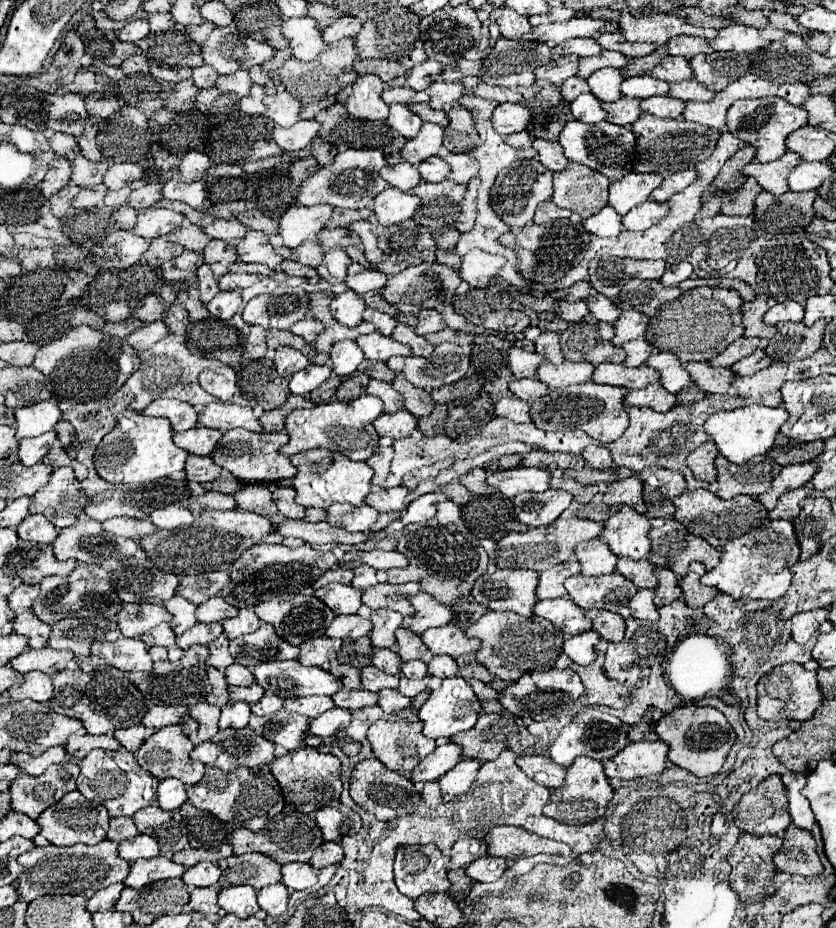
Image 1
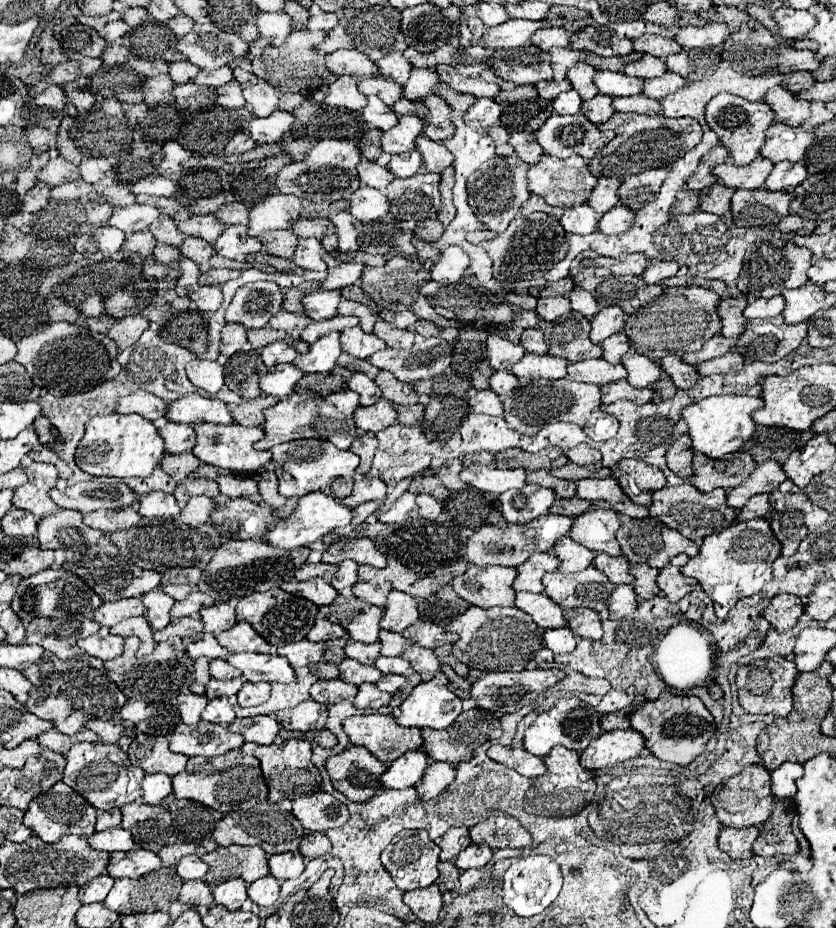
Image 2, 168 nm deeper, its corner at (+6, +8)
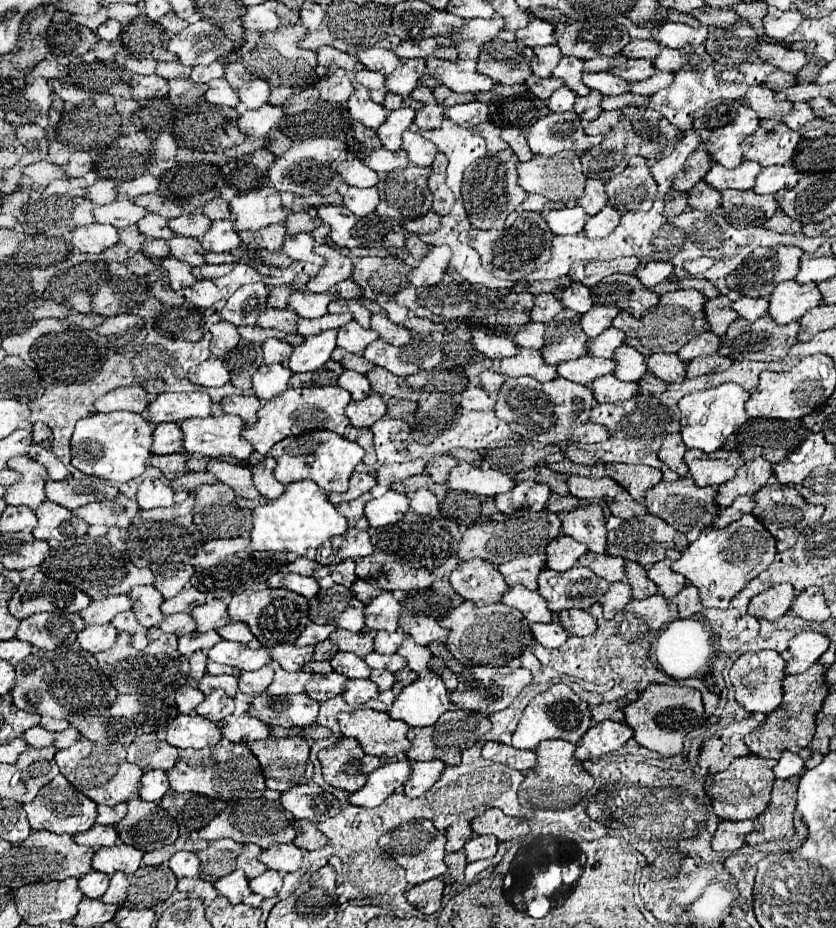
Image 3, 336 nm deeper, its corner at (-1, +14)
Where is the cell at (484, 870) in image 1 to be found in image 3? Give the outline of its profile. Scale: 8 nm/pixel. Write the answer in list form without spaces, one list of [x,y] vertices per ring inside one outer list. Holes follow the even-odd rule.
[[[473,836],[465,844],[467,862],[475,862],[481,858],[493,858],[497,852],[497,838],[495,836]]]

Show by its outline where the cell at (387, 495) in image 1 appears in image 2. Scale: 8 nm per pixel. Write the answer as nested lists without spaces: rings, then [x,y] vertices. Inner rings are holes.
[[[368,478],[368,480],[358,480],[354,482],[354,492],[344,498],[342,502],[348,506],[348,508],[356,508],[358,504],[364,504],[364,502],[370,502],[370,500],[384,500],[386,496],[386,482],[380,480],[380,478]]]

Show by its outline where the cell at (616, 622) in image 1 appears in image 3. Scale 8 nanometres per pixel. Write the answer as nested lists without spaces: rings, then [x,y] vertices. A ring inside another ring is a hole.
[[[561,610],[559,624],[569,632],[569,636],[587,636],[595,632],[595,620],[585,610]]]

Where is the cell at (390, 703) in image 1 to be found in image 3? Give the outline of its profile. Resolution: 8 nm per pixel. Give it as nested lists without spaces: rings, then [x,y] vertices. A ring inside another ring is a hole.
[[[347,680],[347,684],[343,686],[343,698],[351,706],[365,704],[373,698],[373,694],[377,696],[379,690],[371,680]]]

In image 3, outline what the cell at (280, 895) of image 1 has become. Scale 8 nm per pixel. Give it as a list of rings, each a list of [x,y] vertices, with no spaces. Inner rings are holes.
[[[267,870],[267,872],[263,872],[261,876],[249,880],[251,892],[253,892],[253,894],[259,894],[259,896],[263,896],[263,898],[277,896],[279,890],[281,890],[281,884],[283,884],[283,880],[281,880],[279,872],[275,872],[275,870]]]

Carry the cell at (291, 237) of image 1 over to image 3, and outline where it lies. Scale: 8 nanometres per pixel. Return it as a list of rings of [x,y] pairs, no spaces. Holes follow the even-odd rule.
[[[263,186],[247,194],[237,194],[231,198],[231,214],[235,216],[233,228],[241,230],[259,230],[275,222],[283,222],[291,212],[293,194],[277,192],[273,186]]]

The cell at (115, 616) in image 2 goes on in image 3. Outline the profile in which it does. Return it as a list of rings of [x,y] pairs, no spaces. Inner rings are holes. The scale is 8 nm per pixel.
[[[107,596],[103,600],[93,600],[79,612],[79,616],[85,620],[85,624],[109,624],[115,614],[125,610],[131,610],[131,600],[127,596]]]

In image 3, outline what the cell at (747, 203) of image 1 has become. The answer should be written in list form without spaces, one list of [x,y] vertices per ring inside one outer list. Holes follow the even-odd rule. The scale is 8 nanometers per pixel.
[[[703,180],[693,186],[693,190],[687,196],[687,206],[693,210],[703,210],[703,212],[713,212],[719,208],[719,198],[721,194],[715,188],[709,188]]]

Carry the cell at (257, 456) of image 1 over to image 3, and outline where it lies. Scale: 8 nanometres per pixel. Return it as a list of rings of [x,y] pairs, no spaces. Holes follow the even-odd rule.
[[[217,414],[207,418],[187,418],[179,424],[183,432],[183,448],[187,454],[193,456],[205,456],[205,458],[235,458],[239,462],[245,462],[251,456],[251,444],[247,444],[245,438],[241,438],[241,430],[245,428],[241,418],[235,418],[233,414]]]

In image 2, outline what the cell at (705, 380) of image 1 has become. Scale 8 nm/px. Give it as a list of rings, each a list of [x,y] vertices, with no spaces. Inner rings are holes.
[[[666,356],[664,360],[660,360],[664,372],[674,380],[674,384],[682,390],[686,388],[692,388],[698,380],[700,380],[700,374],[696,370],[696,366],[690,366],[686,364],[680,356]]]

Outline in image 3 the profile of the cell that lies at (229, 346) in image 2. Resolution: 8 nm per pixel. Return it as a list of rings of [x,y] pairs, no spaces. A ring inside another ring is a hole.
[[[217,322],[211,326],[211,354],[217,358],[223,358],[231,348],[239,342],[239,332],[229,322]]]

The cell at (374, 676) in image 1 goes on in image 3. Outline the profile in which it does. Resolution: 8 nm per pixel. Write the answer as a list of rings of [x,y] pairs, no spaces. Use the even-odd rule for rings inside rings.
[[[337,652],[329,664],[333,666],[335,672],[345,674],[347,678],[363,678],[367,680],[371,674],[371,668],[363,662],[363,658],[355,656],[355,654],[347,654],[347,652]]]

